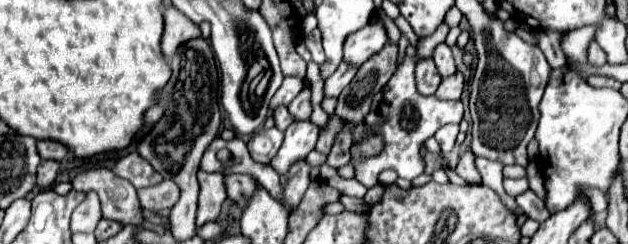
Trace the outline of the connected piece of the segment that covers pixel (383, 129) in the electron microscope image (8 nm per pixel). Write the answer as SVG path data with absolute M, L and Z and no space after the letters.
M443 22L431 36L423 36L419 40L419 46L417 46L417 54L413 58L405 58L403 64L397 68L395 76L387 82L387 88L383 92L383 100L379 104L379 114L387 118L387 122L383 126L367 126L367 124L359 124L355 130L353 130L353 138L359 140L367 128L373 128L377 134L383 136L385 140L385 148L381 154L373 156L373 158L367 158L363 162L353 162L355 164L355 178L365 184L367 188L375 186L377 184L377 176L391 168L395 170L401 178L405 180L415 180L417 176L421 176L425 172L425 162L423 162L423 156L419 152L421 144L431 138L441 126L445 124L453 124L453 122L461 122L463 118L463 104L461 100L457 102L445 102L445 100L439 100L435 96L423 96L417 92L415 88L415 62L417 58L429 58L433 48L441 42L445 42L445 36L449 32L449 26Z

